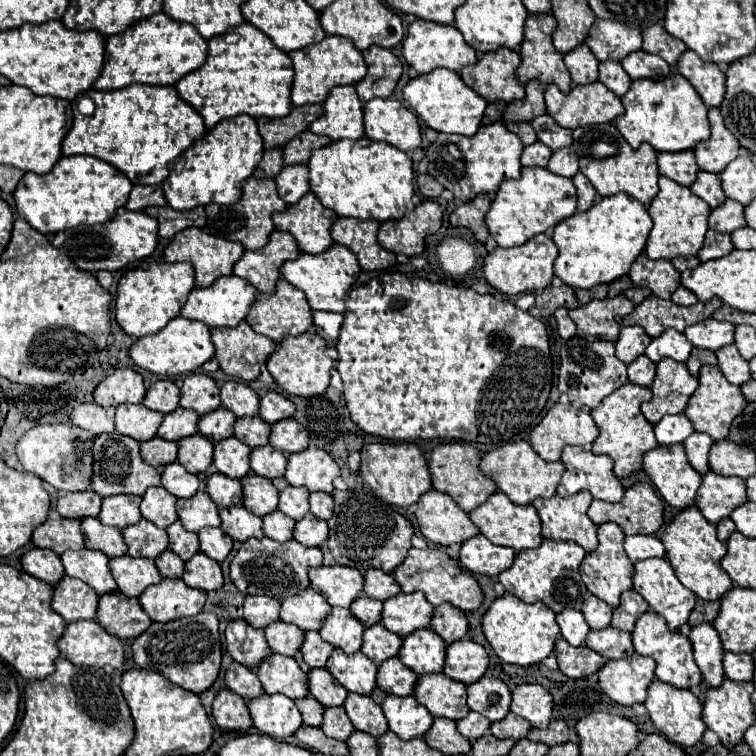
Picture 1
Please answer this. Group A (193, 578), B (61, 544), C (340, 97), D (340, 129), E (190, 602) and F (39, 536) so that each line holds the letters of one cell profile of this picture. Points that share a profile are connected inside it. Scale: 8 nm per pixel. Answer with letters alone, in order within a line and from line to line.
A
B F
C D
E

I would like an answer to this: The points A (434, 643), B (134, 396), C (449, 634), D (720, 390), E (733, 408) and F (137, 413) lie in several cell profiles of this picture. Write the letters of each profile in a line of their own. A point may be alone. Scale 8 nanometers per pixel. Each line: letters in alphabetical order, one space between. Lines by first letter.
A
B
C
D E
F

